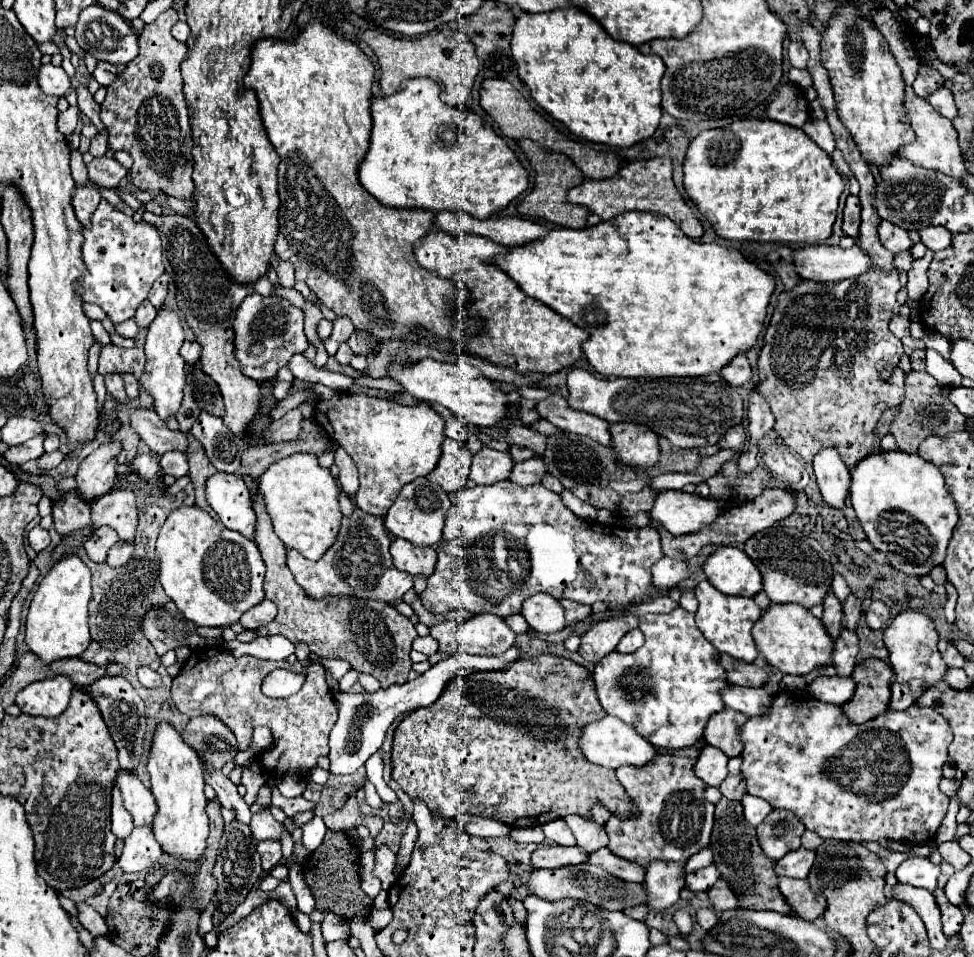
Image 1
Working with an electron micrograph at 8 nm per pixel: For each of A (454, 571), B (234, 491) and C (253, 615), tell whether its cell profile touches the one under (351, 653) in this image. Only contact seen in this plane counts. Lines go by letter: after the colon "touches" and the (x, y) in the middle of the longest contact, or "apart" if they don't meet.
A: apart
B: touches (255, 521)
C: touches (276, 614)

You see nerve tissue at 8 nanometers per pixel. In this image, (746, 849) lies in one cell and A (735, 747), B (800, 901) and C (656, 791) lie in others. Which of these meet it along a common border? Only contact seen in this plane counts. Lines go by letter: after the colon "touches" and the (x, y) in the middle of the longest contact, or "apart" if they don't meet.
A: apart
B: touches (785, 897)
C: touches (713, 824)

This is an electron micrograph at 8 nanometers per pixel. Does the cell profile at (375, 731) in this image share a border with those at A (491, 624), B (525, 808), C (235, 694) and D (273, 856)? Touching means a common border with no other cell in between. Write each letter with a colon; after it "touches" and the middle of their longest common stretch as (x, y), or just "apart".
A: touches (485, 655)
B: touches (461, 677)
C: touches (333, 725)
D: apart

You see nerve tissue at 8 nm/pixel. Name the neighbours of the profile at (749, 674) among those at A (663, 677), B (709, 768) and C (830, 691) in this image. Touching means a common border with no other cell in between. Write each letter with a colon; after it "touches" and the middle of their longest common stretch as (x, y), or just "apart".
A: touches (724, 669)
B: apart
C: apart

